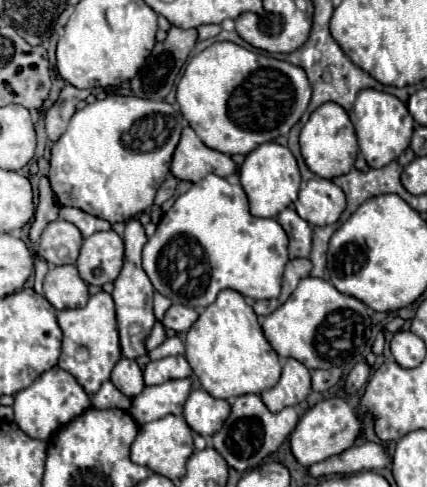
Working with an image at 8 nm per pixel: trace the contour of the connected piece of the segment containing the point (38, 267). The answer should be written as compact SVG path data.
M35 254L35 290L41 294L43 292L43 278L49 270L49 264L43 258L37 258Z

